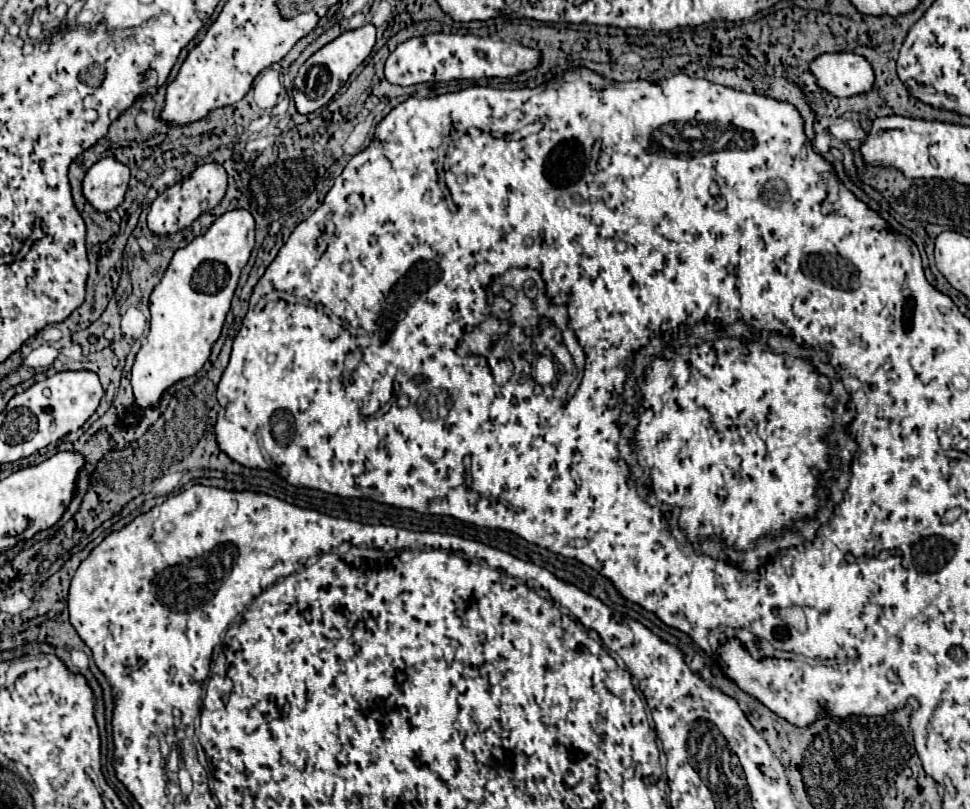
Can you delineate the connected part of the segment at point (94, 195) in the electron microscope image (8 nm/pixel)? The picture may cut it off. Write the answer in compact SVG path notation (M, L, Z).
M114 157L100 159L90 167L82 183L84 197L98 211L112 211L124 201L130 169L124 163L114 163Z

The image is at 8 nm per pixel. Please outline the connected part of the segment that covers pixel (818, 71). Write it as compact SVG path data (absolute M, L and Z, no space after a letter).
M856 53L820 55L810 69L816 75L816 83L834 97L850 97L870 91L875 79L870 63Z

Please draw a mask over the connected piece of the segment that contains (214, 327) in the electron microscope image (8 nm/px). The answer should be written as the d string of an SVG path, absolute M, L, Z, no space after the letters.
M236 209L220 215L206 235L196 237L174 253L162 281L150 295L150 333L132 367L134 407L122 411L122 427L138 425L148 409L160 405L168 387L180 379L194 377L204 367L212 345L222 333L234 289L252 249L254 217L246 209Z

